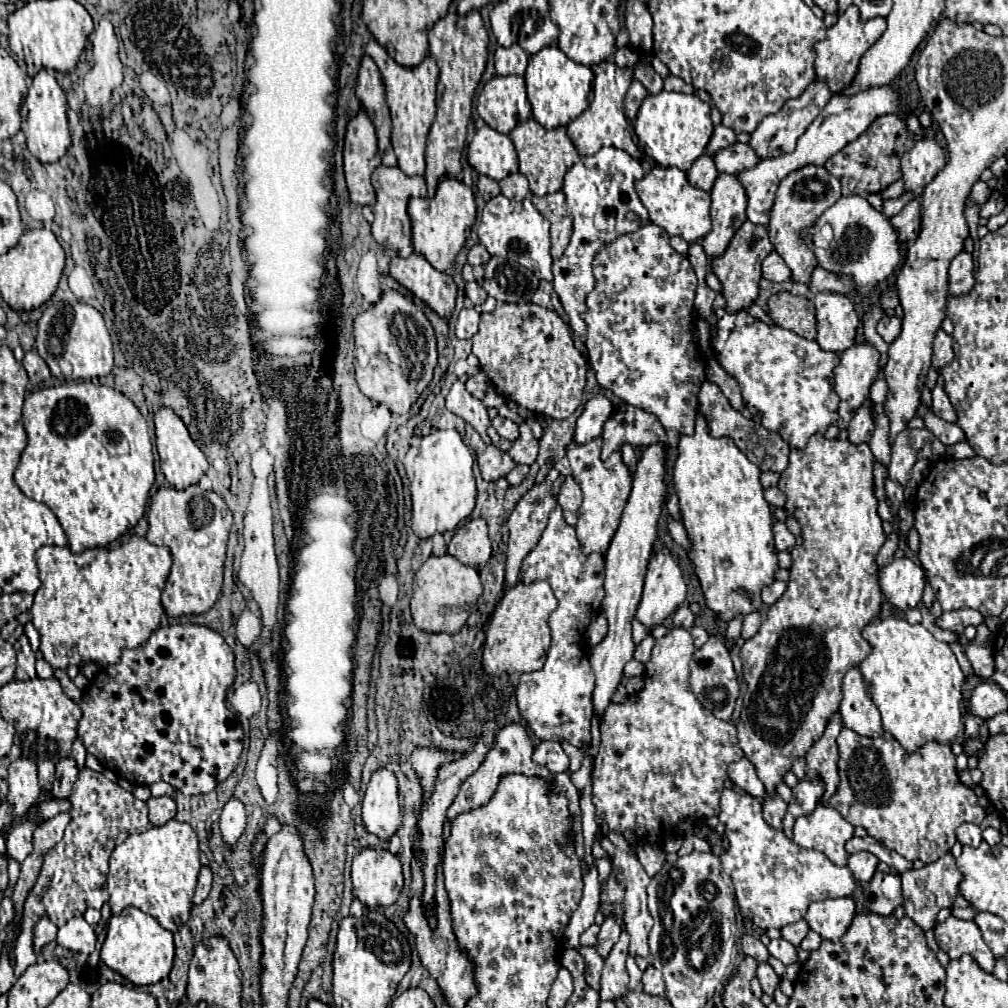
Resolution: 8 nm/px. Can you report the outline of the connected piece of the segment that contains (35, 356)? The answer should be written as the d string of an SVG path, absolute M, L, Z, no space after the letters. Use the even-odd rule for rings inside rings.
M31 349L31 351L25 351L25 357L23 357L23 367L29 375L29 381L33 385L39 385L39 383L45 383L51 379L51 371L47 367L47 363L41 359L41 355Z

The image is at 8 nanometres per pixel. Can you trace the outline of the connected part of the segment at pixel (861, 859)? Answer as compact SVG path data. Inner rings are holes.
M855 853L849 857L849 863L847 863L853 877L863 883L867 883L873 877L873 873L877 871L877 865L879 865L879 859L871 853Z

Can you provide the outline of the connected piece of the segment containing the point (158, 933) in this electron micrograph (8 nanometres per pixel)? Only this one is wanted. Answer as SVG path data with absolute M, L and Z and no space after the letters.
M127 907L119 915L111 915L107 937L101 947L101 961L133 985L151 985L165 979L173 967L173 953L173 933L163 929L151 915L137 907Z

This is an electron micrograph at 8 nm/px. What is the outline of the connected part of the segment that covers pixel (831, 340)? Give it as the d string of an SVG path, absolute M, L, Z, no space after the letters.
M817 293L815 299L817 309L817 343L823 351L843 353L855 343L855 333L859 325L859 317L855 313L853 303L845 295L825 295Z

